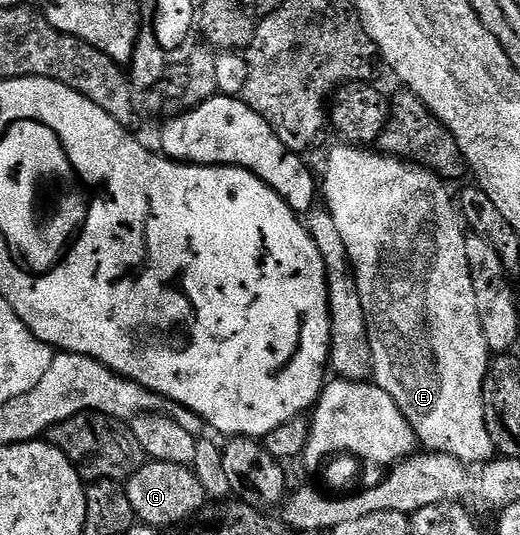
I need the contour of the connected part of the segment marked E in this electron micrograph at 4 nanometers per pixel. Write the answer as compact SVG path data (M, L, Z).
M338 144L338 147L326 158L326 179L323 182L321 179L320 194L321 197L322 194L326 197L325 205L332 219L336 220L337 231L344 240L347 255L350 257L350 263L358 281L360 300L364 300L364 312L368 320L368 341L372 343L373 381L384 392L388 392L392 400L396 400L400 412L404 412L408 424L412 424L416 432L419 443L427 451L447 454L467 464L485 464L496 454L492 436L488 436L488 424L484 420L484 400L482 399L484 376L490 366L492 351L484 340L484 328L480 328L480 312L476 312L476 292L472 288L472 272L468 268L468 255L464 253L464 244L468 234L464 229L459 207L452 194L450 198L450 190L446 186L449 185L434 171L413 160L403 160L389 154L375 152L370 148L359 148L354 144Z

